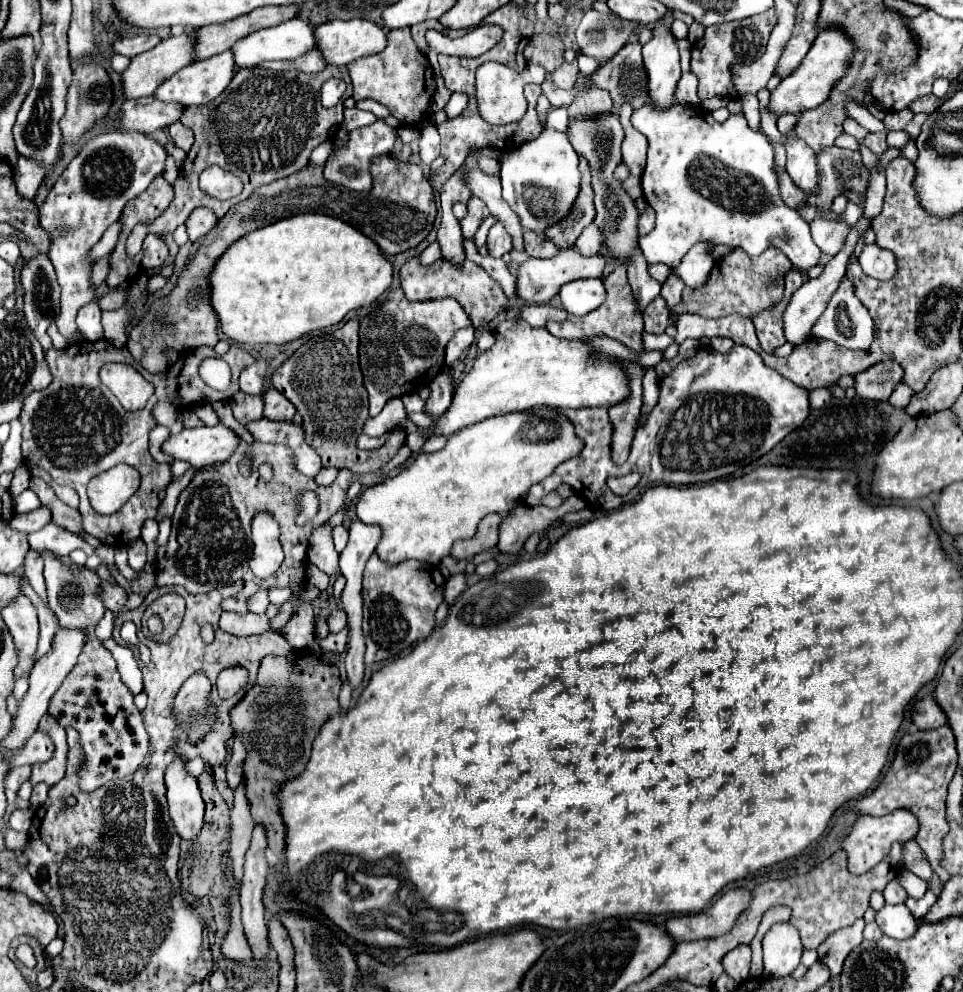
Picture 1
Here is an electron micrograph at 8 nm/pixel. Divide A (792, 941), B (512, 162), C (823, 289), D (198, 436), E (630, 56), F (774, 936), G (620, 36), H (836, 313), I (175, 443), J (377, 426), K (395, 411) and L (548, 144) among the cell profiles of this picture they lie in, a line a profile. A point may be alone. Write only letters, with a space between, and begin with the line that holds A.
A F
B L
C
D I
E
G
H
J K

